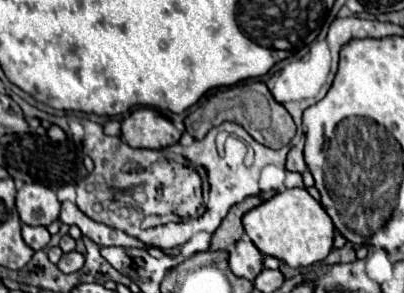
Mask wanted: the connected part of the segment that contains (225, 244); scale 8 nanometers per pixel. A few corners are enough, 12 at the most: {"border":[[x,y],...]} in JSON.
{"border":[[263,200],[235,204],[213,234],[209,250],[229,250],[245,232],[241,218]]}

